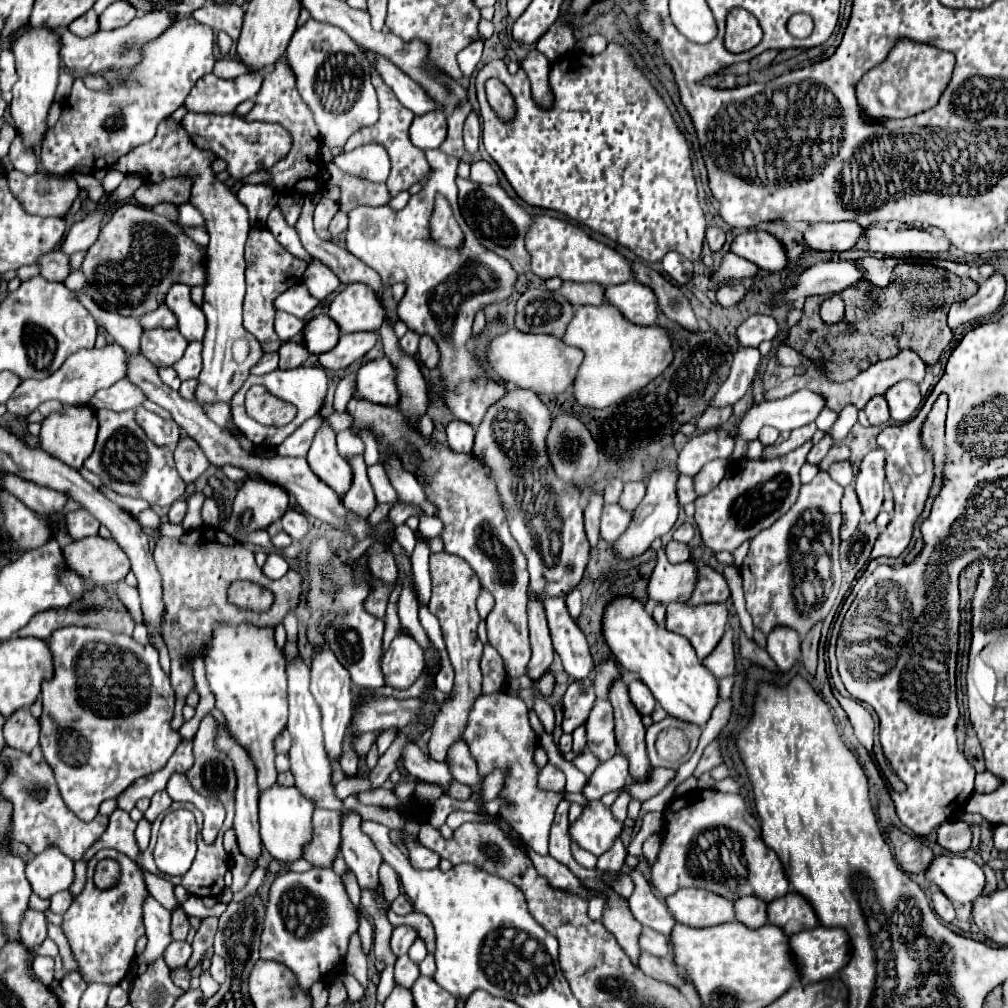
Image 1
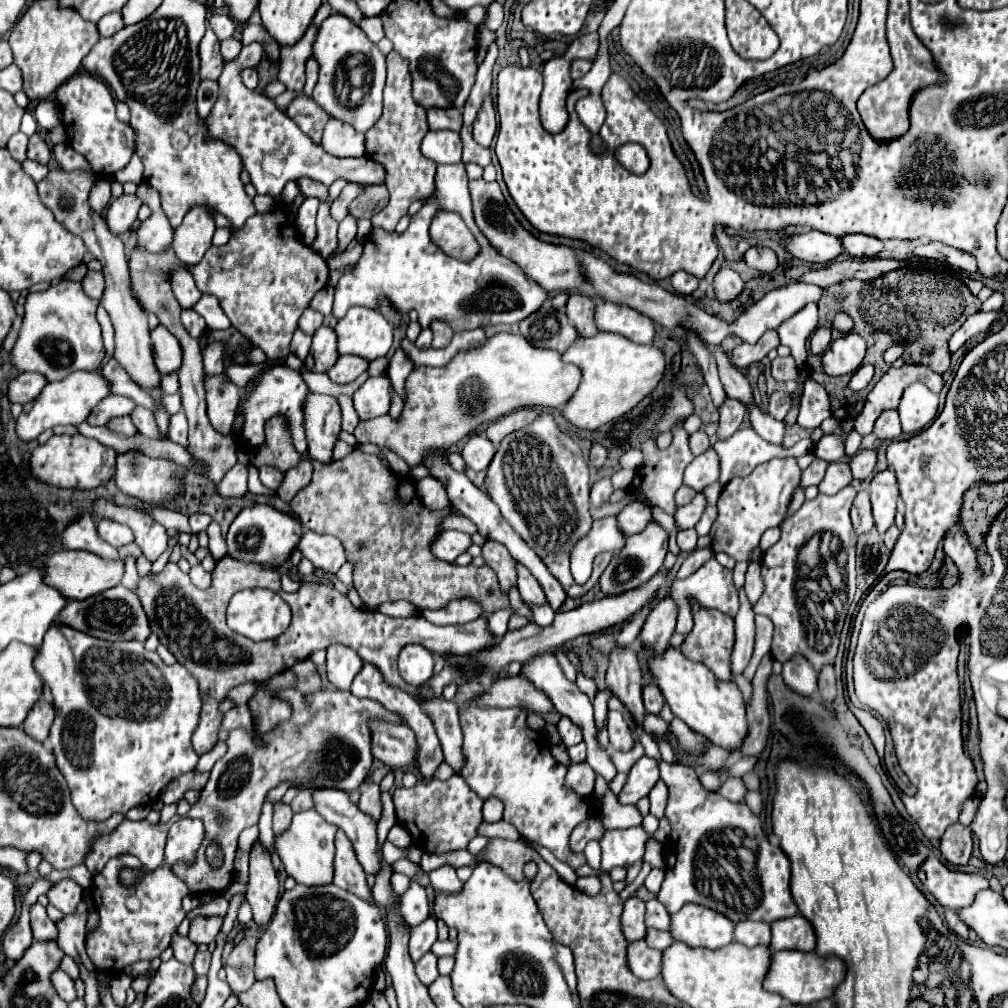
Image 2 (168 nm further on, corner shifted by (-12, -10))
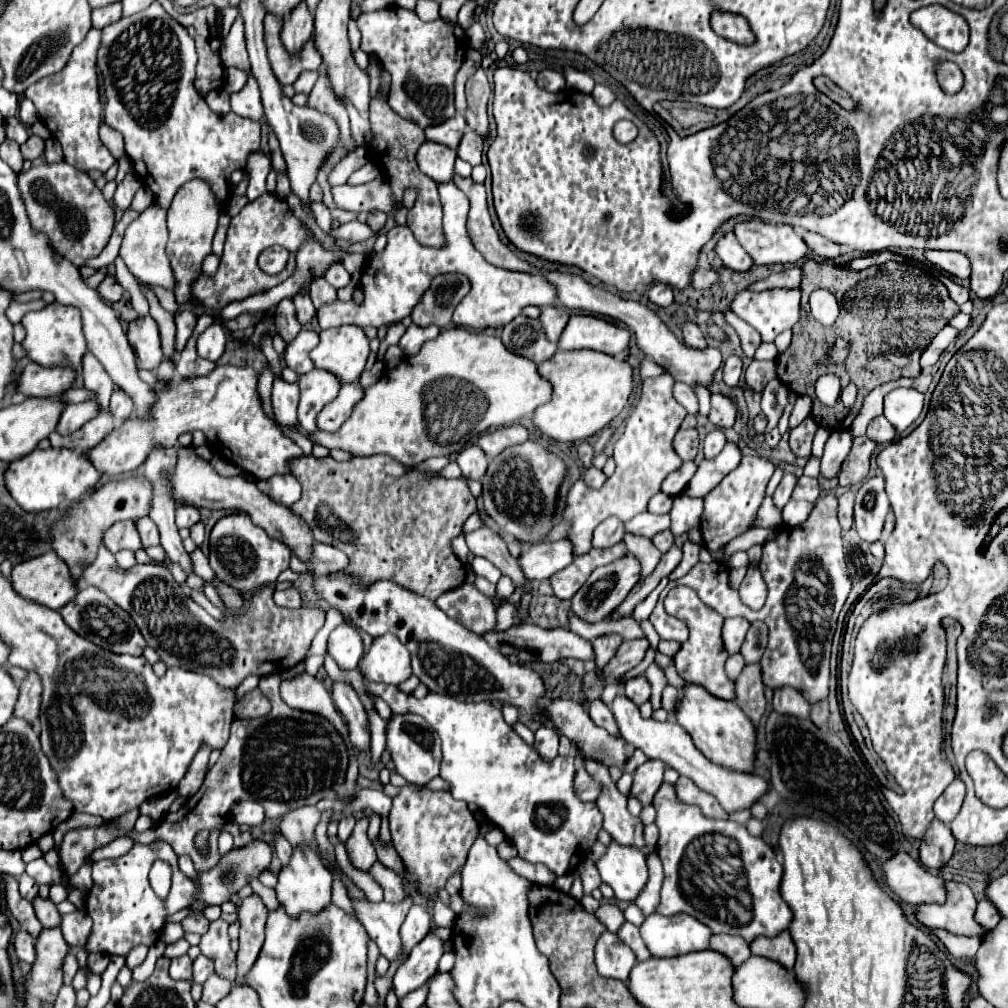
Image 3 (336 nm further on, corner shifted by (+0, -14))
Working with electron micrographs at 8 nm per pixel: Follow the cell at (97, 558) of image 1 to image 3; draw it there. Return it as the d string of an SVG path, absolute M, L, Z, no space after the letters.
M54 550L48 552L48 554L42 554L40 558L20 562L20 566L12 568L12 586L14 586L14 590L22 598L32 600L36 604L44 604L52 610L60 610L62 606L72 602L76 598L76 594L80 592L80 586L72 578L74 576L70 574L70 568L66 566L66 562Z

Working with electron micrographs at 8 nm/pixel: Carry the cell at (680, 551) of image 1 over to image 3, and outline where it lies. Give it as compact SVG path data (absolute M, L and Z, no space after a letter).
M686 540L684 546L682 546L682 562L676 566L676 570L674 570L668 578L670 578L670 580L676 580L676 578L684 576L684 574L698 562L698 554L700 554L700 550L702 550L700 544L692 542L692 540Z

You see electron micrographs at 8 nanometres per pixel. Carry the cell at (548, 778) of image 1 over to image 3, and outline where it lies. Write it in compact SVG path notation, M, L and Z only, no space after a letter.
M576 762L574 790L576 790L578 798L584 802L594 802L596 794L600 794L600 788L596 786L596 782L592 782L592 778L588 778L588 772L584 770L584 766L580 762Z

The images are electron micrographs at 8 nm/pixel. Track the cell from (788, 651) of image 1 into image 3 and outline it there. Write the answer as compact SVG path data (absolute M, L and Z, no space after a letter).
M792 686L776 688L772 706L780 714L796 714L798 718L808 718L808 712L810 712L808 700L800 694L800 690L796 690Z

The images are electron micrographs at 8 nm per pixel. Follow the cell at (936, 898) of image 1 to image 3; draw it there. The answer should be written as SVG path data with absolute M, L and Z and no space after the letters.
M936 928L934 934L942 940L942 944L948 948L948 952L954 956L954 958L974 958L982 940L980 938L968 938L968 936L956 936L956 934L950 934L948 930L942 930L942 928Z

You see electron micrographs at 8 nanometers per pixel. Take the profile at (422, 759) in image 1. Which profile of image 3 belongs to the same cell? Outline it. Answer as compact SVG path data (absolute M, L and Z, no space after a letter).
M334 682L332 688L332 700L338 708L338 712L344 716L350 744L356 752L368 752L370 750L370 728L368 728L368 716L364 706L360 704L356 692L340 682Z

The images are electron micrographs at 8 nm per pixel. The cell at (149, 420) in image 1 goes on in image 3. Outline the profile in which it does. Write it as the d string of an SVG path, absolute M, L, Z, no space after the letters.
M114 390L108 412L112 414L112 418L114 418L116 422L124 422L124 420L132 418L134 404L132 404L132 400L130 400L126 394L120 394L120 390Z

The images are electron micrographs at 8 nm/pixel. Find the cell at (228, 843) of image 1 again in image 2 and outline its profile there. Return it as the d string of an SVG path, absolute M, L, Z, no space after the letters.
M250 826L250 828L246 828L242 834L240 834L240 848L242 850L250 850L252 848L252 844L256 842L256 838L258 838L258 826Z

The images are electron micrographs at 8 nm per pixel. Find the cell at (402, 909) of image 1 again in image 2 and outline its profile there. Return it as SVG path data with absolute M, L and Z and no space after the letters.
M410 880L408 890L400 896L400 914L410 926L416 926L430 916L430 904L424 886Z

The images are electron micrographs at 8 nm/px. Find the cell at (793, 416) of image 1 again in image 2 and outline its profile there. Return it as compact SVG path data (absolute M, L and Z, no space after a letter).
M742 428L732 434L732 438L714 444L714 450L720 458L718 482L724 486L736 476L748 476L760 462L768 462L775 457L798 458L810 453L813 448L814 444L809 438L797 442L791 448L784 448L766 442L752 428Z

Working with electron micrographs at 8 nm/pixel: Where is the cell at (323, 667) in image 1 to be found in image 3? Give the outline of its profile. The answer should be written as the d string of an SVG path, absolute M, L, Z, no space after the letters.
M340 624L328 638L328 654L340 670L354 670L362 658L362 638L348 624Z

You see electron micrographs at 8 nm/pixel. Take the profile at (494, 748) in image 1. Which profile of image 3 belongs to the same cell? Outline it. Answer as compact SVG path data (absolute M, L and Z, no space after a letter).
M368 684L372 694L386 700L392 712L420 714L442 740L440 778L450 784L456 800L474 802L488 822L498 824L506 838L528 862L540 862L558 876L578 866L588 846L602 826L600 810L594 802L582 802L572 788L574 756L542 760L502 718L502 710L492 702L460 702L444 694L430 692L418 700L396 686Z

